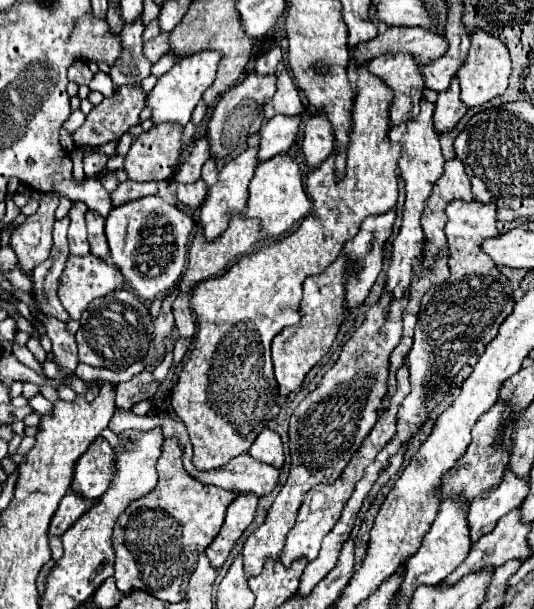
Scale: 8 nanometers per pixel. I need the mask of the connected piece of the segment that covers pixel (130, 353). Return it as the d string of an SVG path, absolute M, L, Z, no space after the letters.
M116 289L116 293L92 301L92 305L82 313L80 329L76 333L78 359L92 367L124 371L130 363L146 357L152 345L152 329L152 317L144 303L132 291Z

